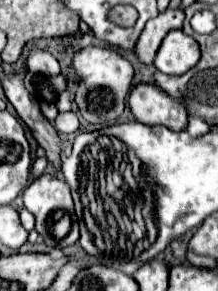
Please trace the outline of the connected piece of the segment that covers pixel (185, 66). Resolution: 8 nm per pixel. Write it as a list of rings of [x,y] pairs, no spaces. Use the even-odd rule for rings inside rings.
[[[176,29],[166,35],[162,47],[154,57],[154,67],[166,75],[180,75],[192,69],[200,59],[200,45],[186,35],[184,31]]]

